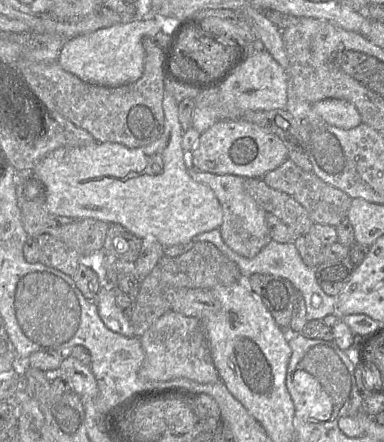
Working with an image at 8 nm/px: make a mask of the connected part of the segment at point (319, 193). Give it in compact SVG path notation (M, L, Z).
M290 159L263 177L270 188L284 192L295 199L307 211L314 224L337 227L347 218L352 199L343 191L327 184L313 172L306 172Z

